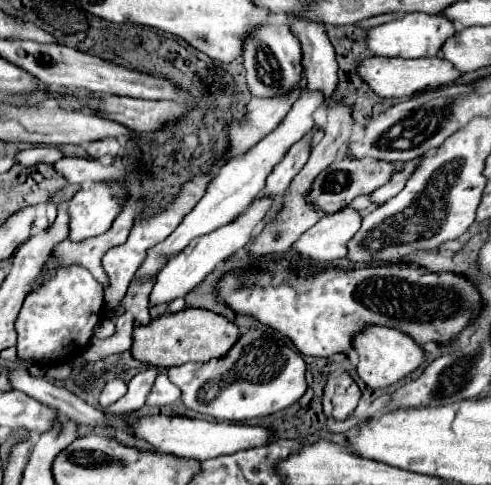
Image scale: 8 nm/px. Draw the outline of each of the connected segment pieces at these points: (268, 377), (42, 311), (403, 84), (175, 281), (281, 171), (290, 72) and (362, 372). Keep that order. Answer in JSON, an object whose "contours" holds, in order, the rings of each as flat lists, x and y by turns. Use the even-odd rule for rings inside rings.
{"contours":[[[247,329,237,339,239,347,207,363,185,363,167,371,169,381,181,389,181,401,195,413,223,421,247,421,265,417,293,405,307,389,303,357,287,337]],[[59,267,37,291,29,293,17,317,17,353,21,359,43,367,67,363,87,349,95,325,103,319,103,287,81,267]],[[369,57,359,65,357,71,369,83,369,87,381,97,413,97,417,93,437,89,441,85,451,85,461,77,461,73,443,57,427,57,427,59]],[[257,197,249,205,249,209,245,213,241,213,235,221,231,221,231,223,227,223,227,225,223,225,223,227,203,235,203,237,195,237,179,255,175,255,169,261,169,265,165,265,161,269,161,273,157,273,157,283,151,291,151,305,165,303,165,301,171,301,175,297,185,297,195,285,199,285,217,267,217,263,225,261,233,253,239,253,249,243,249,237,253,237,255,229,269,213,271,203,273,203,273,199,269,199,269,197]],[[313,129,309,133,303,135,301,141,297,141,289,151,287,155,283,157,283,161,273,169,273,173,269,175,269,181,267,181,267,187,261,191,261,195,265,193,273,193,273,197,277,195,283,195,289,181,293,181,293,177,301,171,301,165,305,165,305,161,309,159,309,153,311,153,311,145,313,141,317,139,317,131,319,129]],[[263,25,245,43,245,77,253,97,279,97,291,93,301,81,301,45,287,25]],[[367,327,365,331,361,331,361,335,355,337,353,347,359,353,357,373,371,389,389,387,401,381,403,377,413,373,417,367,421,367,425,361,425,351,409,335,389,327]]]}

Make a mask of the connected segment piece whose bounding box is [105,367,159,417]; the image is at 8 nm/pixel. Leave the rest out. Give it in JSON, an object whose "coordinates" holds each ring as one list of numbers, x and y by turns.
{"coordinates":[[149,367,141,373,137,373,131,381,129,381,129,391,125,397,121,397,115,405,111,405,109,409,105,409,107,415,113,415,113,417,121,417,121,415,129,415,137,409,141,409,147,401,147,395,155,383,155,377,159,375,157,369]]}

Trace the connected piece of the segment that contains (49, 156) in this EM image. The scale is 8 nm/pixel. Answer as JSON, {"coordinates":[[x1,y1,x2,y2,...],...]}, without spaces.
{"coordinates":[[31,147,15,153,15,161,23,167,33,167,37,163,55,163,61,157,63,153,57,147]]}

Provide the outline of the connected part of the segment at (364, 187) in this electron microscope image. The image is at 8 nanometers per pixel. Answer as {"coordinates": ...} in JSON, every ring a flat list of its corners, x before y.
{"coordinates":[[337,159,317,181,313,183,313,201,321,205,327,213,337,213,339,209,347,207,355,197,359,195,369,195,381,185,385,185,395,173,395,165,389,161,379,161,379,159]]}

